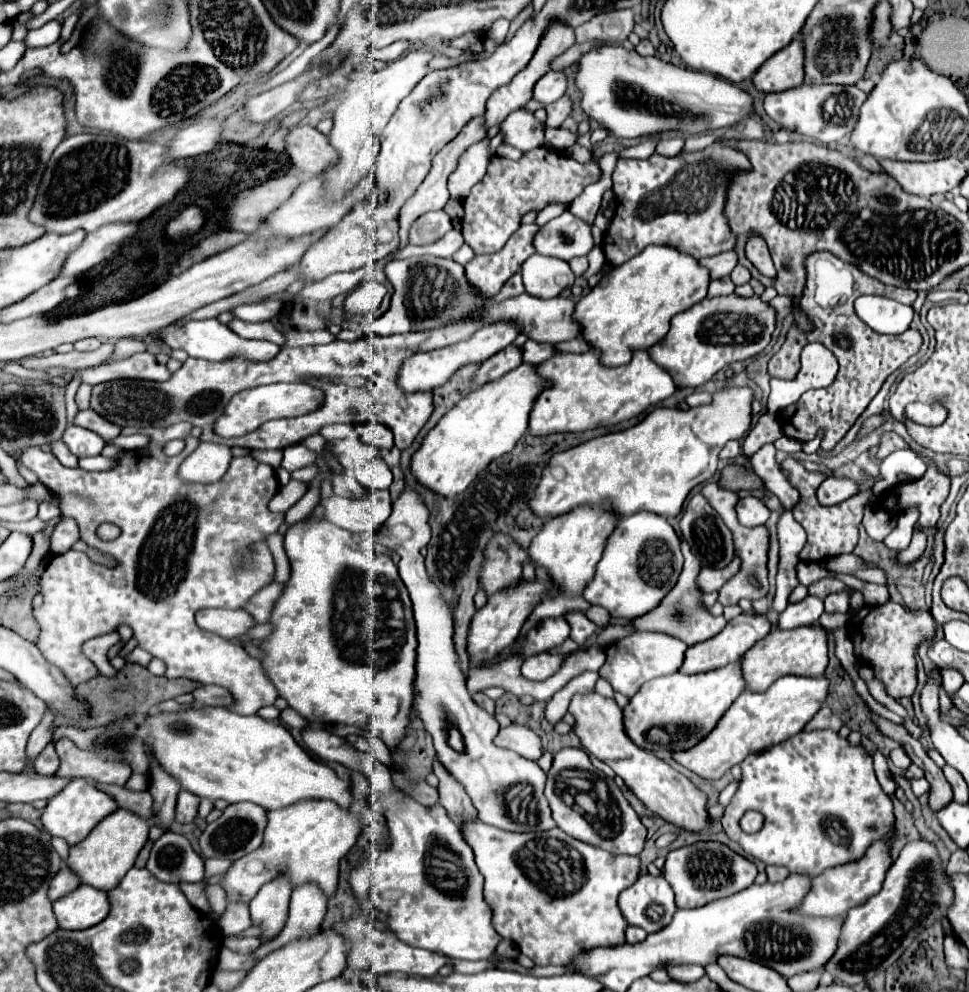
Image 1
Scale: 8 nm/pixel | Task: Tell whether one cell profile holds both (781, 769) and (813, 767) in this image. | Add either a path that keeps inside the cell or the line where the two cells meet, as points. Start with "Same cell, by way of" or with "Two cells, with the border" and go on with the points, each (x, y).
Same cell, by way of (810, 774)

